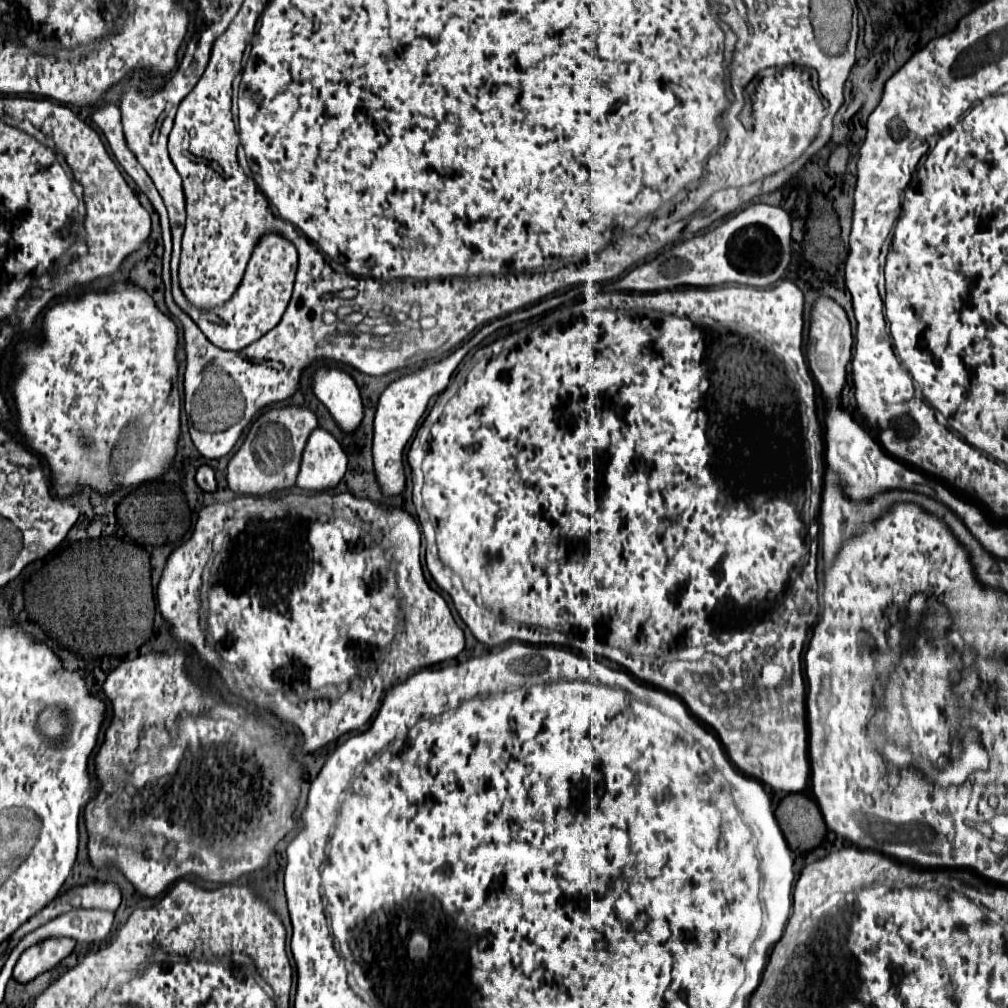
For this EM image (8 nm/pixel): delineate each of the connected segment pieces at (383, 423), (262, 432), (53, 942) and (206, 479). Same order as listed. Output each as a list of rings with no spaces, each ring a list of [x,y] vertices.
[[[548,297],[532,307],[526,307],[526,309],[520,309],[520,311],[514,311],[506,317],[500,317],[488,325],[484,325],[476,335],[472,335],[466,343],[462,343],[456,351],[452,351],[448,357],[440,359],[440,361],[432,361],[432,363],[426,363],[426,365],[420,365],[420,367],[414,367],[410,371],[406,371],[404,375],[400,375],[396,381],[392,381],[384,393],[380,395],[378,399],[378,407],[376,407],[376,419],[374,419],[374,467],[376,467],[376,477],[378,477],[378,483],[382,487],[382,491],[386,495],[398,495],[404,491],[404,485],[406,485],[406,479],[404,479],[404,471],[402,471],[402,453],[404,453],[404,447],[408,443],[408,439],[412,437],[420,417],[424,415],[426,407],[428,407],[428,401],[432,395],[438,395],[446,389],[448,381],[450,381],[450,375],[454,373],[454,369],[458,367],[458,363],[466,357],[466,353],[476,347],[484,337],[488,337],[490,333],[494,333],[496,329],[500,327],[506,327],[510,323],[516,323],[516,321],[524,321],[524,319],[532,319],[536,315],[542,315],[544,311],[552,309],[558,305],[558,297]]]
[[[278,405],[266,409],[250,425],[242,447],[228,461],[228,487],[240,495],[266,495],[292,487],[300,467],[300,455],[308,435],[318,427],[314,411],[306,405]]]
[[[50,937],[34,943],[20,955],[14,967],[14,979],[20,983],[32,981],[36,975],[58,965],[74,949],[74,945],[76,941],[72,937]]]
[[[202,465],[196,471],[196,483],[204,491],[214,491],[216,489],[216,479],[214,479],[214,469],[210,465]]]

